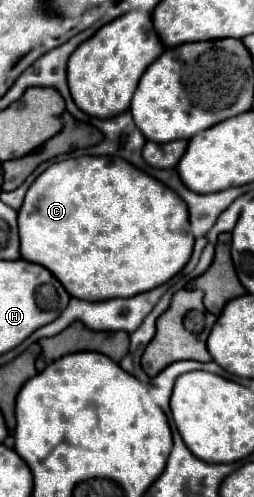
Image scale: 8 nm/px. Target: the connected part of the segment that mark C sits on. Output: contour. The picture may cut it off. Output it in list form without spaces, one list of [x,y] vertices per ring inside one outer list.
[[[83,155],[49,165],[33,181],[19,209],[19,237],[25,261],[47,267],[71,297],[89,301],[129,297],[169,281],[187,265],[195,241],[185,201],[173,189],[121,157],[103,155]]]

